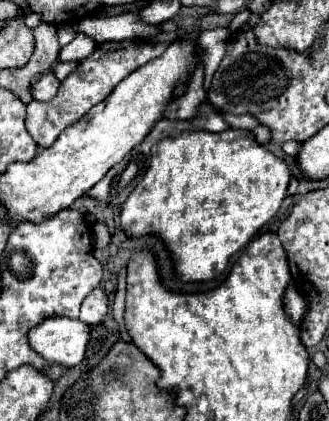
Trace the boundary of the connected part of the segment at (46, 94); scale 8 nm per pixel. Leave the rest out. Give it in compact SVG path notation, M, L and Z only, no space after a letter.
M44 74L44 76L40 76L40 78L32 84L30 92L32 92L34 100L48 102L48 100L52 100L52 98L56 96L58 86L60 86L60 82L58 82L58 78L56 78L54 74Z

